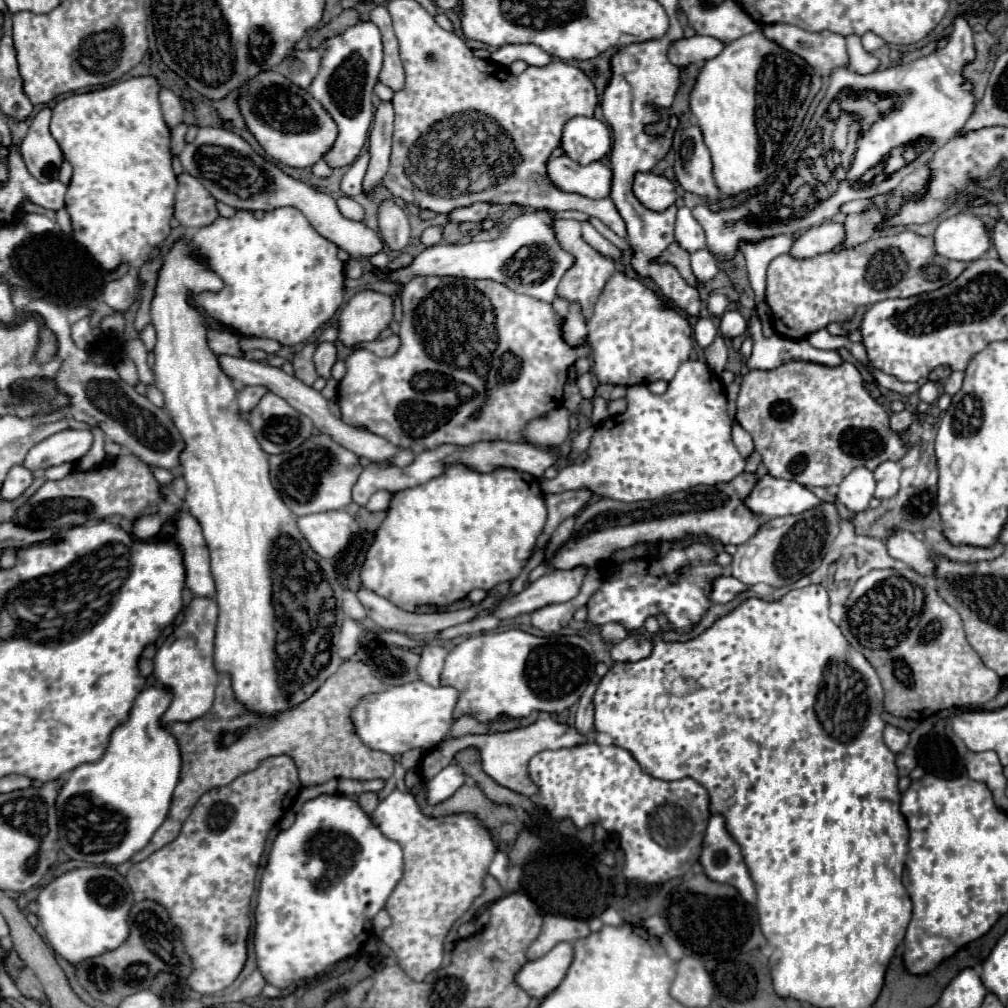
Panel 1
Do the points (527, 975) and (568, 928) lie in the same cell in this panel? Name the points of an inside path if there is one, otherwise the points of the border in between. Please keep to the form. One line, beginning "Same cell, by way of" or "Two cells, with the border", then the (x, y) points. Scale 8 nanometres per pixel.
Two cells, with the border (528, 960), (542, 957), (559, 943), (569, 942), (572, 944)

